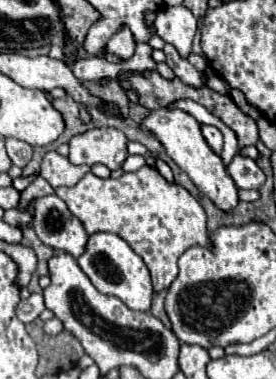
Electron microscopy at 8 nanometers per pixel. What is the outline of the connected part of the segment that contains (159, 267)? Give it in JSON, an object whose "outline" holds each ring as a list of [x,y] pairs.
{"outline":[[[147,165],[141,167],[137,173],[125,173],[119,179],[99,179],[93,173],[87,173],[73,187],[57,187],[55,195],[59,195],[67,203],[69,211],[83,223],[83,227],[89,235],[107,231],[107,233],[115,233],[123,241],[127,241],[131,245],[131,249],[149,267],[155,291],[163,291],[173,283],[173,279],[177,277],[177,259],[181,257],[181,253],[185,253],[193,245],[203,245],[203,247],[209,245],[209,233],[207,233],[207,225],[205,225],[207,217],[205,217],[205,211],[199,205],[199,201],[189,191],[185,191],[181,185],[167,183],[159,175],[159,171],[155,171]]]}

